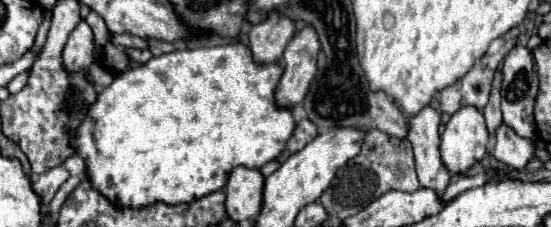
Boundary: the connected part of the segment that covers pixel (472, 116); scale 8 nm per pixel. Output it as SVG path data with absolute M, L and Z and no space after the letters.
M464 106L446 124L440 142L442 162L452 174L466 174L476 162L486 156L488 130L482 122L482 112L474 106Z

